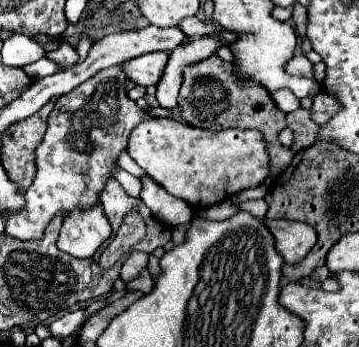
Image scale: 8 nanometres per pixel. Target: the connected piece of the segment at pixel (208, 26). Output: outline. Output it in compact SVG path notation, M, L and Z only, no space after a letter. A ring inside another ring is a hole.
M196 16L181 20L178 27L181 28L188 37L193 35L209 36L214 35L217 31L226 31L221 25L202 22Z

